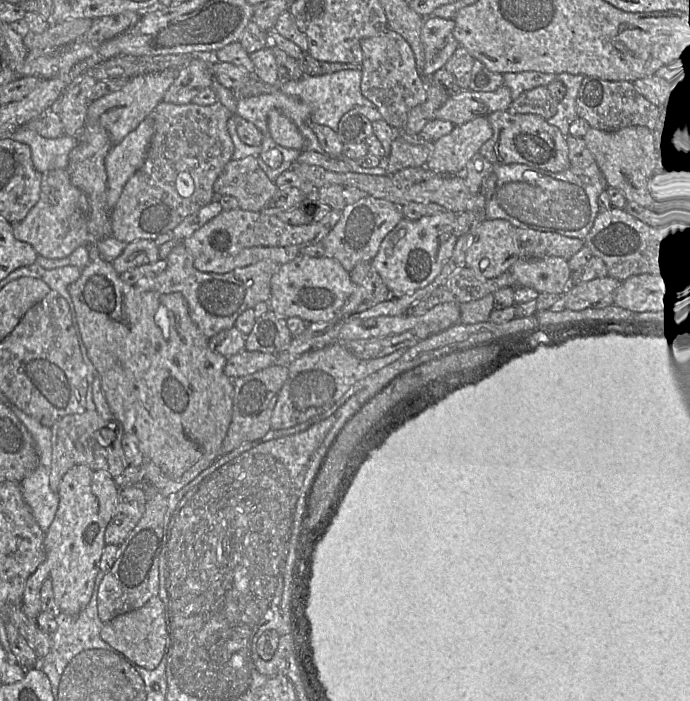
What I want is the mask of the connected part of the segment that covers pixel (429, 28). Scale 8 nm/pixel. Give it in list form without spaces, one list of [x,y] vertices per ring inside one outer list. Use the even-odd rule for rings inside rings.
[[[429,16],[424,19],[421,29],[421,42],[425,52],[425,65],[422,76],[429,79],[443,68],[452,54],[460,46],[453,35],[455,22]]]

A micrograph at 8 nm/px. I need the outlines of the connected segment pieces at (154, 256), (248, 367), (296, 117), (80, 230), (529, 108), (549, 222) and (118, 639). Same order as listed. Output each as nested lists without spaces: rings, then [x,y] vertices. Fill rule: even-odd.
[[[140,239],[127,244],[121,255],[112,261],[112,265],[115,271],[121,274],[157,260],[159,260],[159,247],[154,240]]]
[[[246,349],[227,357],[224,373],[231,379],[252,374],[276,363],[276,355]]]
[[[353,69],[341,70],[321,76],[304,75],[298,80],[281,81],[278,85],[279,91],[245,99],[238,99],[236,113],[241,118],[254,124],[261,131],[263,135],[263,141],[259,146],[249,146],[243,143],[237,135],[234,118],[231,117],[228,120],[228,132],[234,145],[232,159],[239,160],[248,156],[253,156],[267,177],[272,182],[276,182],[276,179],[280,174],[292,168],[302,151],[312,150],[328,155],[322,149],[318,142],[317,136],[309,127],[309,121],[328,126],[337,132],[340,119],[351,109],[355,108],[356,106],[375,108],[375,104],[362,95],[361,80],[362,71]],[[272,109],[280,110],[297,126],[304,137],[304,148],[302,150],[284,148],[273,141],[267,124],[268,113]],[[273,149],[277,149],[282,154],[282,163],[280,167],[277,168],[271,168],[264,161],[262,161],[260,157],[262,152]]]
[[[53,169],[42,174],[40,199],[23,220],[11,223],[13,234],[16,239],[31,244],[40,256],[65,258],[76,248],[94,243],[87,225],[89,200],[72,184],[66,169]]]
[[[538,86],[522,93],[507,111],[510,114],[535,114],[547,120],[556,114],[558,103],[546,86]]]
[[[595,162],[587,167],[570,166],[563,172],[549,172],[524,164],[502,164],[495,165],[492,173],[483,181],[482,194],[486,199],[487,219],[503,218],[517,228],[552,231],[585,240],[601,210],[599,195],[607,187],[607,181]]]
[[[159,596],[150,598],[142,607],[122,614],[104,623],[100,631],[101,639],[122,654],[129,661],[146,670],[158,667],[163,657],[167,640],[164,619],[164,605]]]

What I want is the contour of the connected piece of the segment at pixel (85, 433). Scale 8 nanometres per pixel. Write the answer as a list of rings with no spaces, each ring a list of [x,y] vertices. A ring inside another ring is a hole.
[[[86,410],[82,413],[66,415],[51,427],[52,457],[49,485],[52,491],[58,493],[62,477],[76,465],[85,465],[93,470],[104,470],[112,477],[116,477],[124,471],[129,464],[122,449],[123,434],[118,434],[108,447],[103,447],[97,441],[97,431],[115,421],[117,420],[103,419],[96,410]]]

